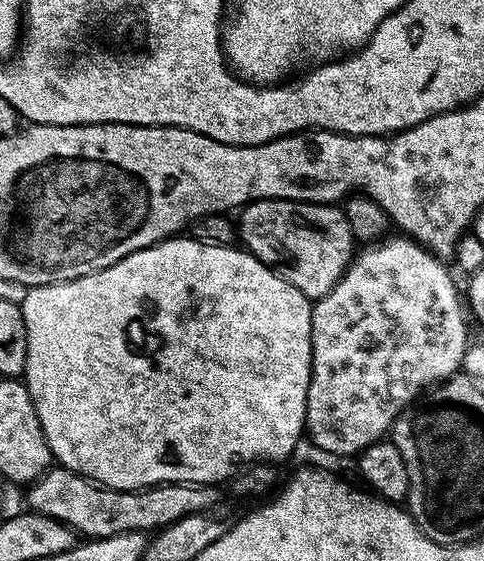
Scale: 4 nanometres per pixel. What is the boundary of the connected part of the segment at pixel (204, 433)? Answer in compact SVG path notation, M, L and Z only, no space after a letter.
M175 235L175 236L173 236L173 237L171 237L171 238L169 238L169 239L167 239L167 240L164 240L164 241L157 241L157 242L156 242L156 243L155 243L155 245L153 245L153 246L152 246L152 247L144 247L144 248L143 248L143 249L141 249L141 250L140 250L140 251L136 251L136 252L135 252L135 253L133 253L133 254L132 254L132 255L128 255L128 256L127 256L127 257L125 257L125 258L124 258L124 259L120 259L120 260L119 260L119 261L117 261L117 262L116 262L116 263L112 263L112 267L104 267L104 268L103 268L103 269L101 269L101 270L100 270L100 271L96 271L96 272L95 272L95 273L93 273L93 274L92 274L92 275L84 275L84 276L83 276L83 277L81 277L81 278L80 278L80 279L72 279L72 280L71 280L71 281L65 281L65 282L64 282L64 283L52 283L52 284L51 284L51 285L36 285L36 286L33 286L33 287L30 287L30 288L28 288L28 299L24 299L24 303L23 303L23 304L22 304L22 305L21 305L21 306L22 306L22 314L23 314L23 315L24 315L24 323L25 323L25 324L26 324L26 330L27 330L27 331L28 331L28 359L27 359L27 360L26 360L26 372L25 372L25 374L24 374L24 384L25 384L25 387L26 387L26 390L27 390L27 391L28 391L28 392L30 392L30 394L31 394L31 395L32 395L32 403L33 403L33 404L34 404L34 406L35 406L35 407L36 407L36 415L37 415L37 416L38 416L38 418L39 418L39 419L40 419L40 427L41 427L41 428L42 428L42 430L43 430L43 431L44 431L44 439L45 439L45 440L46 440L46 442L47 442L47 443L48 443L48 447L49 447L49 448L50 448L50 456L51 456L51 458L53 458L53 460L54 460L54 461L55 461L55 462L57 462L57 464L58 464L58 465L59 465L59 466L61 466L61 468L63 468L63 469L71 469L71 471L73 471L73 473L78 473L78 474L80 474L80 475L81 475L81 477L87 477L87 479L89 479L89 480L90 480L90 481L94 481L94 482L95 482L95 483L96 483L96 484L97 484L97 485L107 485L107 487L109 487L109 489L133 489L133 490L146 490L146 489L149 489L149 488L150 488L150 487L151 487L151 486L161 486L161 485L194 485L194 486L200 486L200 485L209 485L209 486L217 486L217 485L218 485L218 484L219 484L219 483L221 483L221 482L220 482L220 481L223 481L223 483L226 483L226 482L229 482L229 481L230 481L230 480L231 480L231 478L233 478L233 477L234 477L234 476L235 476L235 474L237 474L237 473L238 473L238 472L239 472L239 470L241 470L241 469L242 469L242 468L243 468L243 467L245 467L245 466L247 466L247 465L249 465L249 464L251 464L251 463L279 463L279 462L278 462L278 461L282 461L282 460L284 460L284 459L285 459L285 457L290 457L290 456L292 456L292 455L293 455L293 453L294 453L294 448L296 448L296 447L297 447L297 445L298 445L298 440L300 440L300 439L301 439L301 437L304 437L304 430L305 430L305 427L306 427L306 400L307 400L307 399L308 399L308 383L309 383L309 382L310 382L310 364L311 364L311 363L312 363L312 315L311 315L311 314L310 314L310 311L311 311L311 308L312 308L312 302L311 302L311 300L310 300L310 298L308 298L308 297L306 297L306 296L304 296L304 295L303 295L303 294L302 294L302 293L301 293L301 292L300 292L300 291L296 291L296 287L292 287L292 283L288 283L288 282L287 282L287 281L285 281L285 279L284 279L284 278L283 278L283 277L280 277L280 276L278 276L278 274L277 274L277 273L275 273L275 272L274 272L274 270L273 270L273 269L269 269L269 268L268 268L268 266L266 266L266 265L265 265L265 264L264 264L264 263L260 263L260 259L256 259L256 258L255 258L255 257L253 257L253 256L252 256L252 255L251 255L251 254L250 254L250 253L248 253L248 252L246 252L246 250L245 250L245 248L242 248L242 247L237 247L237 248L238 248L238 249L234 249L234 248L235 248L235 246L234 246L234 245L233 245L233 244L228 244L228 245L218 245L218 244L210 244L210 243L208 243L208 242L204 242L204 241L195 241L195 240L194 240L194 239L193 239L193 238L191 238L191 237L189 237L189 236L187 236L187 235Z

